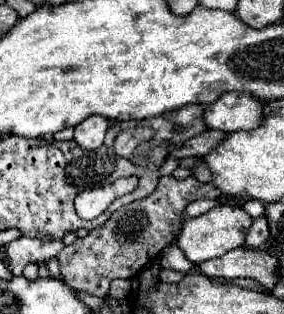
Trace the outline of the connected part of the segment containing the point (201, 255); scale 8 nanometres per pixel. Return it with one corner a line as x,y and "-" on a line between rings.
216,206
216,208
208,210
206,214
190,218
184,222
182,232
178,236
178,246
190,262
202,264
206,260
224,256
226,252
242,246
250,226
252,226
252,216
244,208
240,208
240,206

